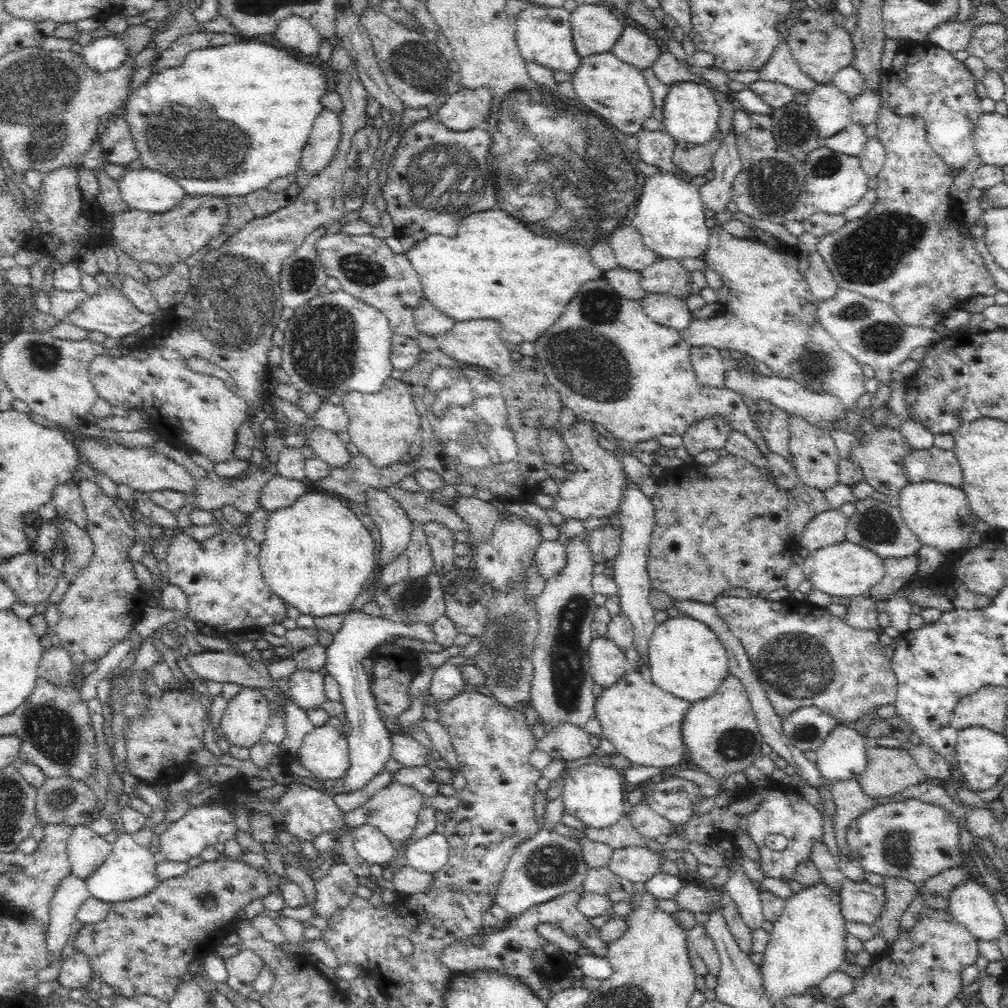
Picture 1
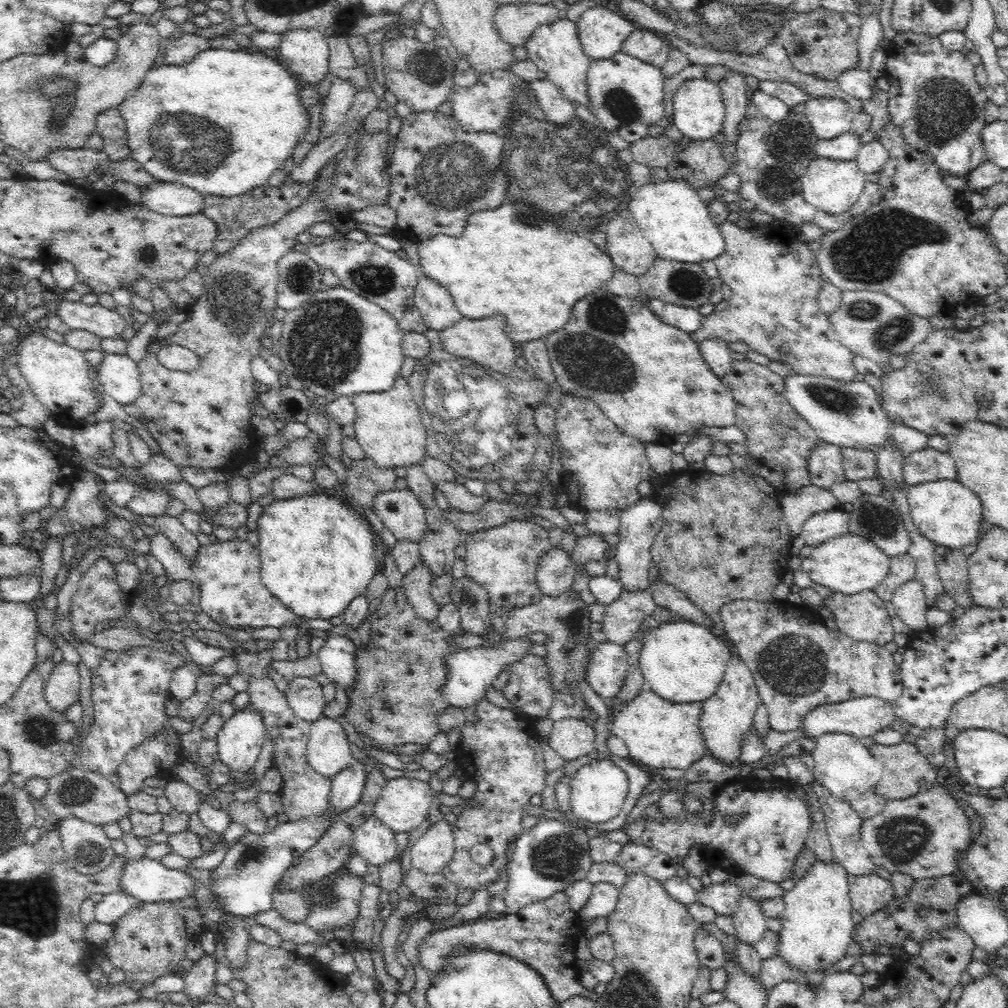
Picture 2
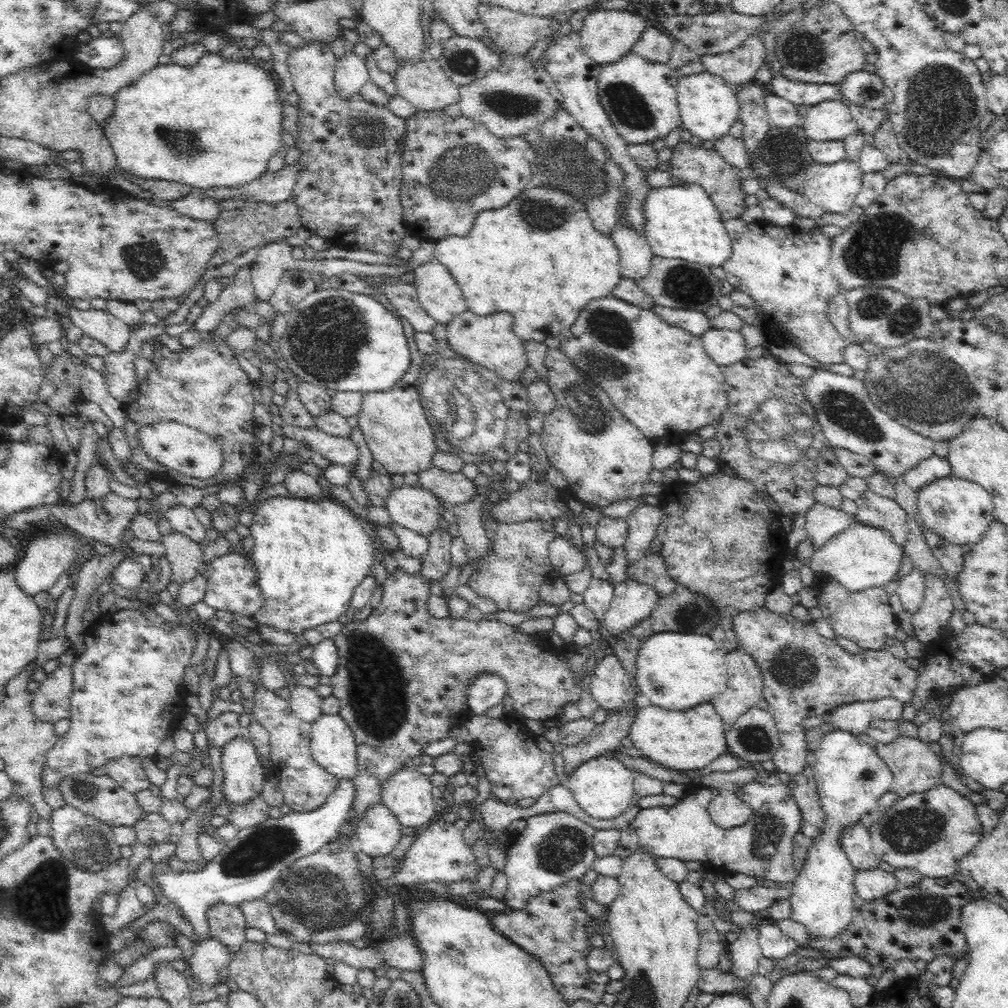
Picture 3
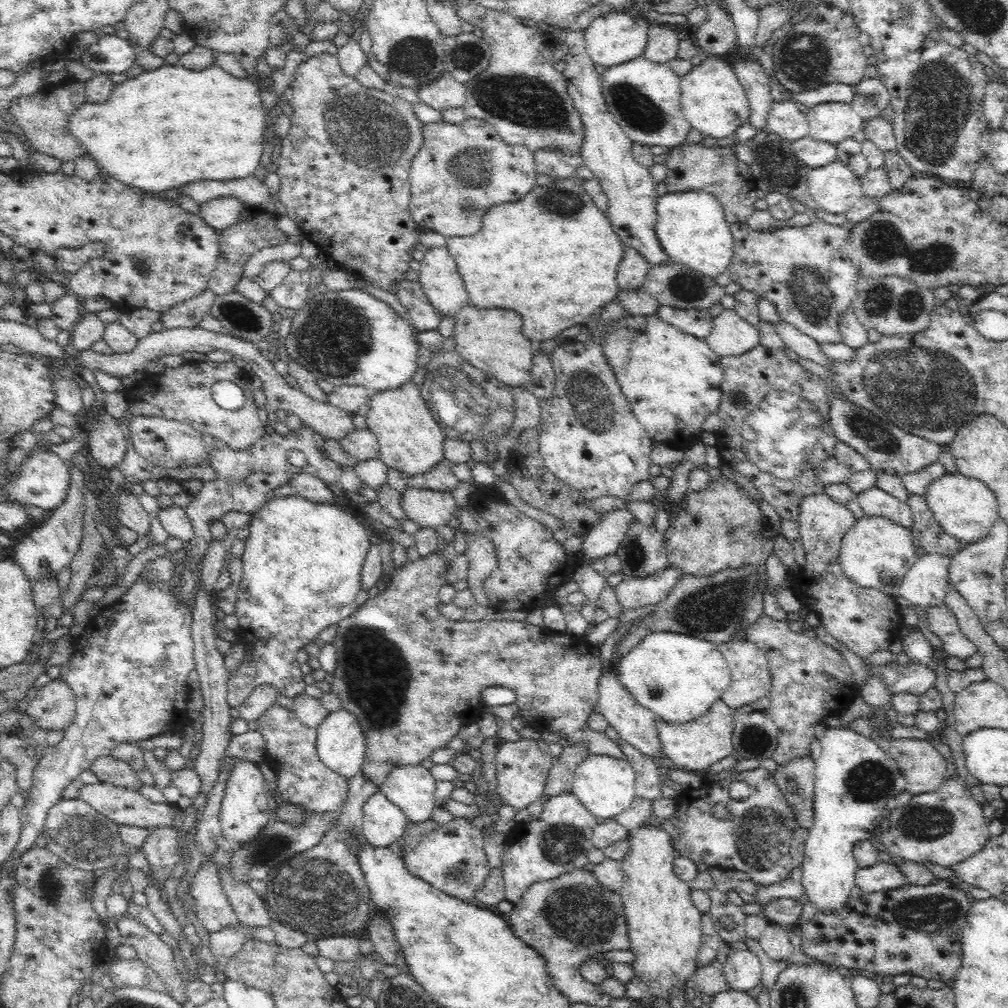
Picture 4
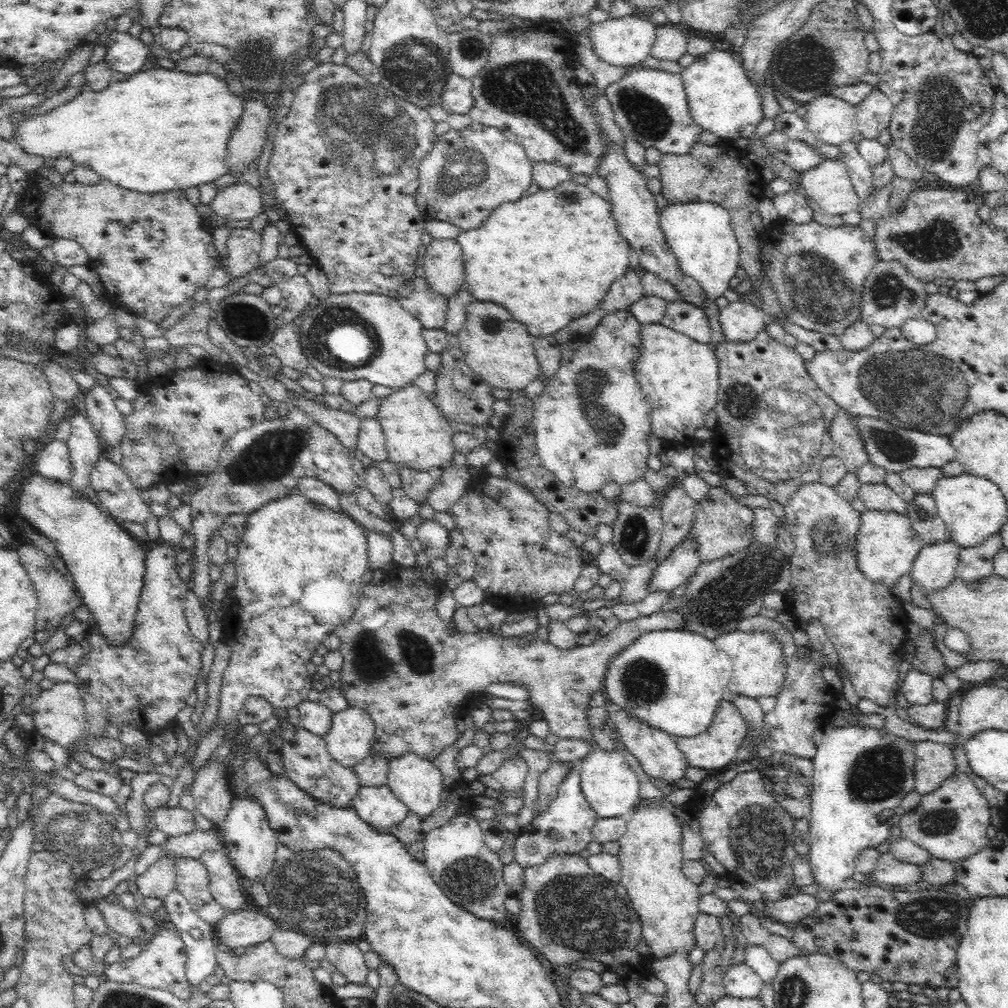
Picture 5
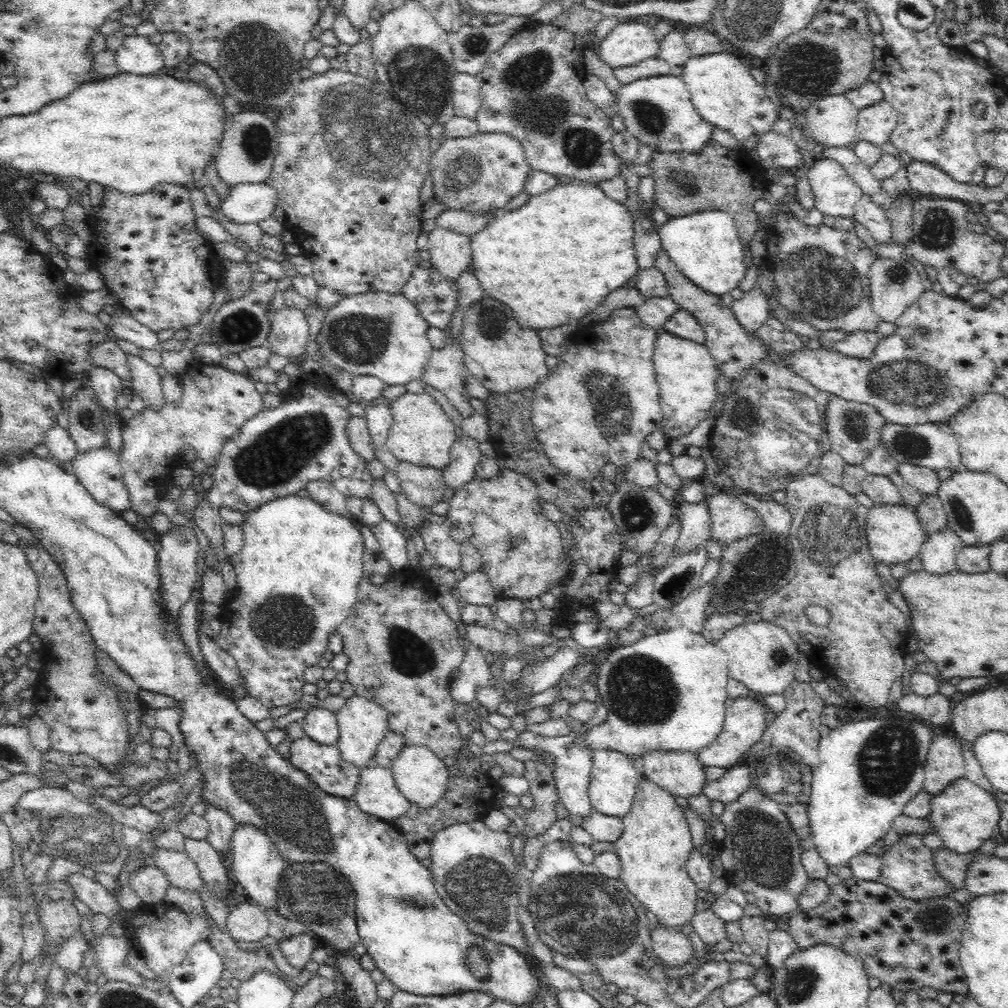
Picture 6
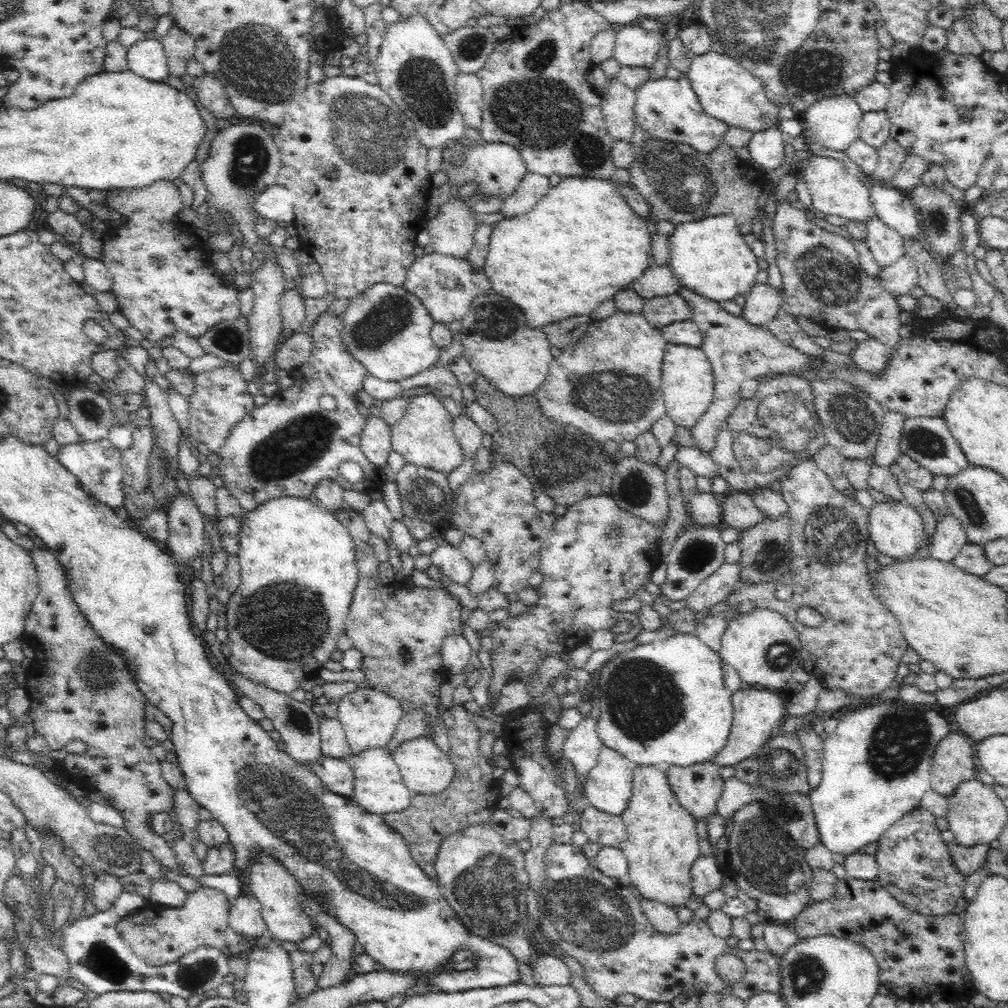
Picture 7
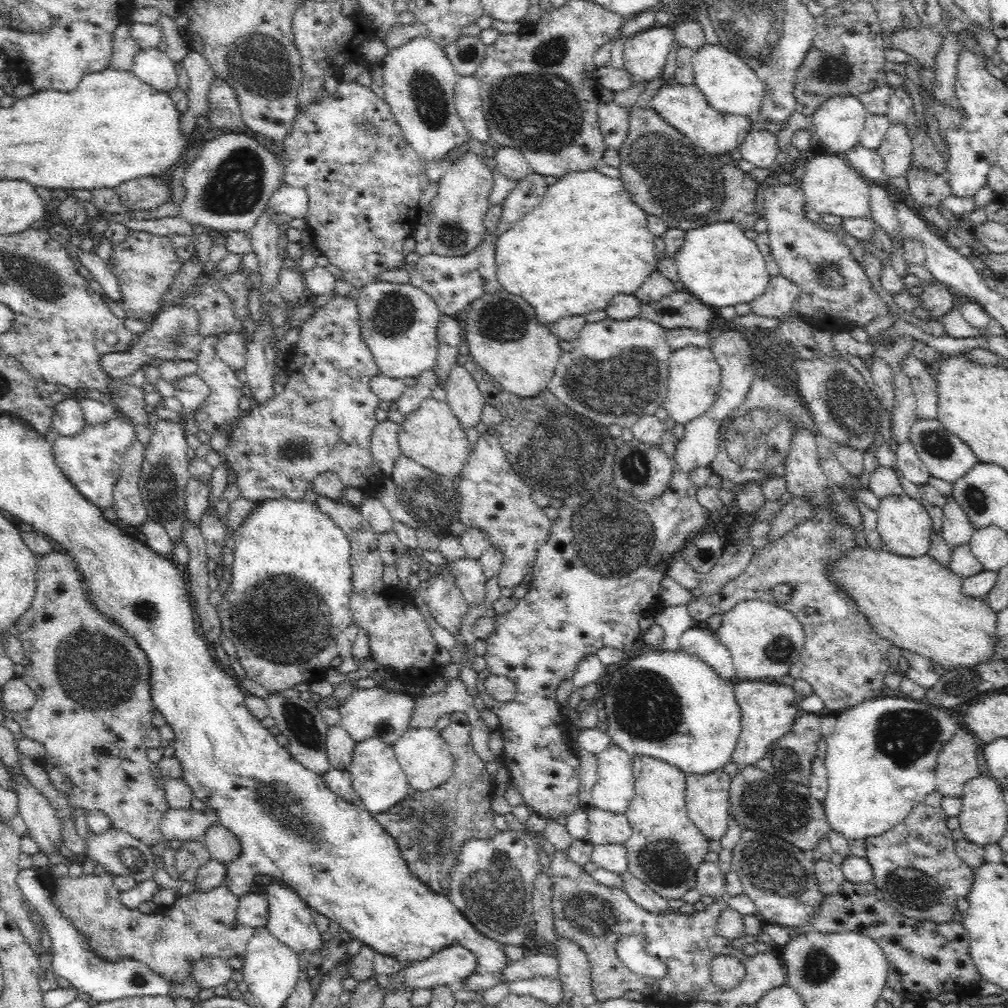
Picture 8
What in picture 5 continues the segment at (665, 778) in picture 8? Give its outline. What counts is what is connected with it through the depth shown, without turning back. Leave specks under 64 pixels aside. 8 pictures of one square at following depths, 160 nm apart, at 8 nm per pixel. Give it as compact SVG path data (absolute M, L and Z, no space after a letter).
M662 807L640 808L628 816L626 833L617 842L620 843L620 853L617 855L621 864L621 885L626 889L627 897L632 903L634 913L640 921L641 937L648 946L646 957L660 960L675 952L688 953L697 944L695 939L696 917L701 913L698 908L698 898L701 893L692 881L682 872L681 852L681 812Z

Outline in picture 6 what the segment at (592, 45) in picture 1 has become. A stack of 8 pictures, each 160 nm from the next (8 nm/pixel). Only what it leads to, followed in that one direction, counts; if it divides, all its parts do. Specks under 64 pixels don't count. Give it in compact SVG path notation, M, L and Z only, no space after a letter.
M632 19L624 20L600 40L598 55L610 68L624 68L656 57L658 48L653 28Z

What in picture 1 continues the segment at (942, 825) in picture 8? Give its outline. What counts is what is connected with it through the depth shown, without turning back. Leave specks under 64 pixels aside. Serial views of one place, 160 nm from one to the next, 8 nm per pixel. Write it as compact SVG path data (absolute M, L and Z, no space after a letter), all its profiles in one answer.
M844 879L838 890L840 897L840 914L844 922L861 922L871 925L878 921L885 894L882 888L868 885L868 883L856 883L850 879Z

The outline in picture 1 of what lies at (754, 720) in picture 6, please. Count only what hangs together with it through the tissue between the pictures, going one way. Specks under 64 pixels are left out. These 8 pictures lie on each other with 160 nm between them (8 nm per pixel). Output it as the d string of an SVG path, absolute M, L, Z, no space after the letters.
M628 670L612 686L602 688L595 700L594 718L600 723L602 738L614 745L616 754L624 756L632 765L668 771L686 760L681 725L690 706L691 703L664 692L640 672Z

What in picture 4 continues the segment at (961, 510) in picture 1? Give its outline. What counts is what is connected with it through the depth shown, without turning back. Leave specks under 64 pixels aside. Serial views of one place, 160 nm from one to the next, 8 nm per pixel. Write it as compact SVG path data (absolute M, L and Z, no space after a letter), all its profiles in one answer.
M947 472L933 480L928 484L924 496L927 506L944 532L964 542L974 543L984 538L999 519L993 492L981 480L962 476L958 472Z

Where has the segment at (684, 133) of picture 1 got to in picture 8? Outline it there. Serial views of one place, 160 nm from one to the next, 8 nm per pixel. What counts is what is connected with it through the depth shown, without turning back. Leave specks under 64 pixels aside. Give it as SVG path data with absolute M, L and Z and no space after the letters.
M705 44L693 56L694 84L704 95L712 109L724 115L744 116L756 127L761 116L764 96L764 83L739 56L732 54L720 45Z

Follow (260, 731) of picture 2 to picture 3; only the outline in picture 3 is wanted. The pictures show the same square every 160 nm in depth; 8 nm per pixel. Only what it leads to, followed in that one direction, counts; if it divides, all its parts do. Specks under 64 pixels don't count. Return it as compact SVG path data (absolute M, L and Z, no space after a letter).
M245 731L220 750L227 803L244 804L263 790L266 780L257 750Z

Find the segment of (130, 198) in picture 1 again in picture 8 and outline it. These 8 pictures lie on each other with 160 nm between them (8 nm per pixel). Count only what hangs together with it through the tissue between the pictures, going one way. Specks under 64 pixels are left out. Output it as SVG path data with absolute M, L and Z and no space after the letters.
M282 182L278 190L270 196L267 208L275 215L286 216L288 219L305 218L308 210L306 191Z

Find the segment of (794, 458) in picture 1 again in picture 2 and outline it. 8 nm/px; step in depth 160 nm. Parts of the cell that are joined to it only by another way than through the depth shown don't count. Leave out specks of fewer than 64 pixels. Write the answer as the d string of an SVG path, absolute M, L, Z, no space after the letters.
M818 438L806 458L811 484L821 489L829 489L833 484L846 481L842 460L839 446Z

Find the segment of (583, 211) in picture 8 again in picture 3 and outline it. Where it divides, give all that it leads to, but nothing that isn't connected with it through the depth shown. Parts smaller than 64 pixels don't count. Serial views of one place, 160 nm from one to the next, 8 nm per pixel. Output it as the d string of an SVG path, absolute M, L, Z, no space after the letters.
M539 186L524 190L502 208L480 211L470 234L436 239L433 259L452 275L472 313L488 316L510 312L514 316L512 331L521 341L544 342L546 338L560 338L588 300L611 296L622 278L616 246L608 235L594 230L584 208L584 202L556 187Z

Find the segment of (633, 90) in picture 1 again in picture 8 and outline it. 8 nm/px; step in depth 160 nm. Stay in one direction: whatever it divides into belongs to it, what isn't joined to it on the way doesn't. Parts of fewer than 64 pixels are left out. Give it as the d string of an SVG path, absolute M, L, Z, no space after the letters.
M694 82L667 84L658 88L650 100L650 107L662 117L666 125L670 125L696 146L712 155L732 152L754 128L744 116L724 115L712 109Z

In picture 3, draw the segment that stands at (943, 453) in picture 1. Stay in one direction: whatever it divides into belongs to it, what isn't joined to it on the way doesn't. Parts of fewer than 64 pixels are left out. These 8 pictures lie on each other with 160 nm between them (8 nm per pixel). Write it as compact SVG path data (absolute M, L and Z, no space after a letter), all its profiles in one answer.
M938 455L928 456L926 460L920 460L916 466L908 468L902 478L912 490L920 490L924 485L938 479L951 476L951 466L946 457Z

